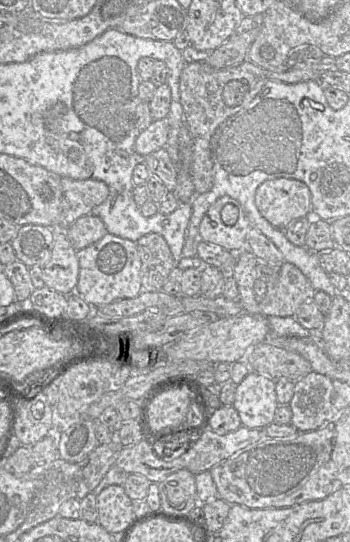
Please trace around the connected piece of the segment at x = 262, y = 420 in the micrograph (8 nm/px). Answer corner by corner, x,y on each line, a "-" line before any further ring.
254,371
237,385
233,407
239,414
242,426
264,429
274,423
279,406
276,381

